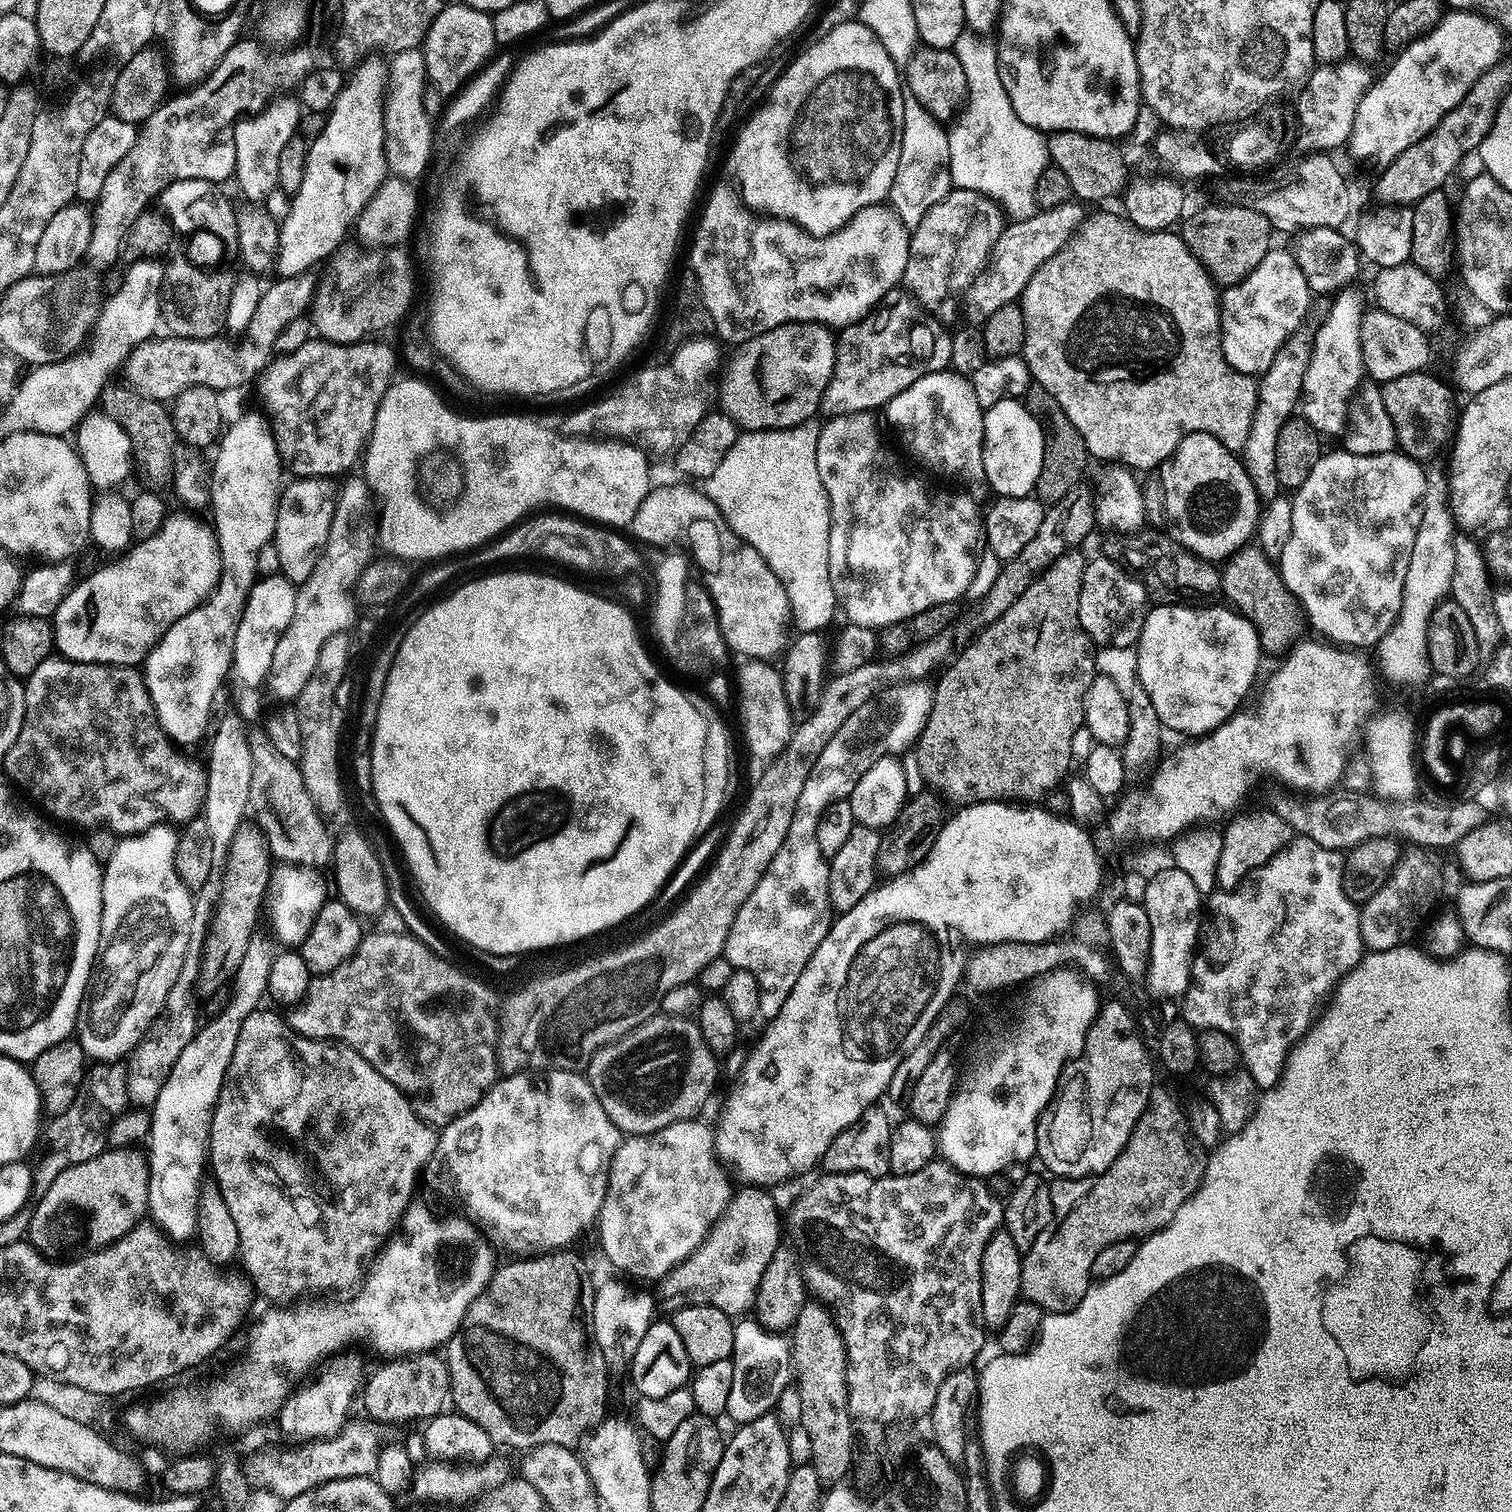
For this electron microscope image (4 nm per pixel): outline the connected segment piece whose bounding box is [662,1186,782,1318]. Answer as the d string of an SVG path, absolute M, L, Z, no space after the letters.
M760 1186L747 1187L742 1192L737 1191L728 1210L720 1217L704 1240L701 1248L675 1268L669 1276L664 1277L662 1287L664 1296L672 1306L685 1304L709 1304L722 1310L733 1318L743 1317L753 1311L758 1286L762 1282L762 1274L766 1274L766 1266L770 1266L770 1258L774 1258L774 1250L782 1242L780 1236L780 1212L776 1209L776 1200L771 1191Z

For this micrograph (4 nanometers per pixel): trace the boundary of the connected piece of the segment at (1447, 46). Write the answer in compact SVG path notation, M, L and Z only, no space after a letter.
M1445 11L1424 35L1403 45L1396 61L1373 79L1362 102L1358 102L1347 149L1364 164L1391 163L1408 146L1430 134L1462 102L1474 82L1501 63L1504 39L1504 29L1482 12Z

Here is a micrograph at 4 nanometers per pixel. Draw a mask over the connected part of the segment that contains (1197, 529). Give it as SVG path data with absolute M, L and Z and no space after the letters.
M1205 432L1186 434L1182 442L1178 442L1172 457L1163 460L1147 480L1143 485L1147 523L1200 559L1223 562L1257 535L1262 497L1254 490L1254 482L1250 482L1243 459L1226 450L1222 442L1218 442L1218 438Z

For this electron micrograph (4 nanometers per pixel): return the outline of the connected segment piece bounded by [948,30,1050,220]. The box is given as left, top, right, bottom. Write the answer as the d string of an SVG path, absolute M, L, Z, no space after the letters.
M965 30L959 36L953 52L962 63L966 73L968 98L963 110L959 113L954 127L949 129L950 142L950 172L952 185L955 188L974 190L999 202L1002 209L1012 220L1025 220L1038 210L1034 198L1034 188L1042 170L1049 165L1048 148L1041 133L1022 122L1018 114L1010 105L1009 95L1002 86L1001 76L998 74L997 52L995 45L985 37L975 32Z

